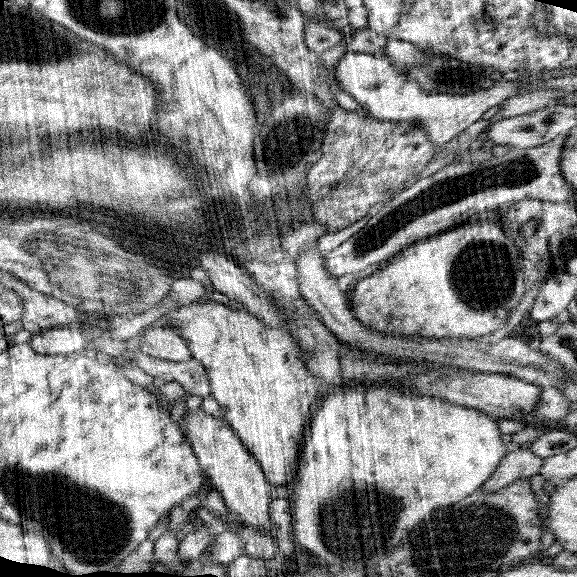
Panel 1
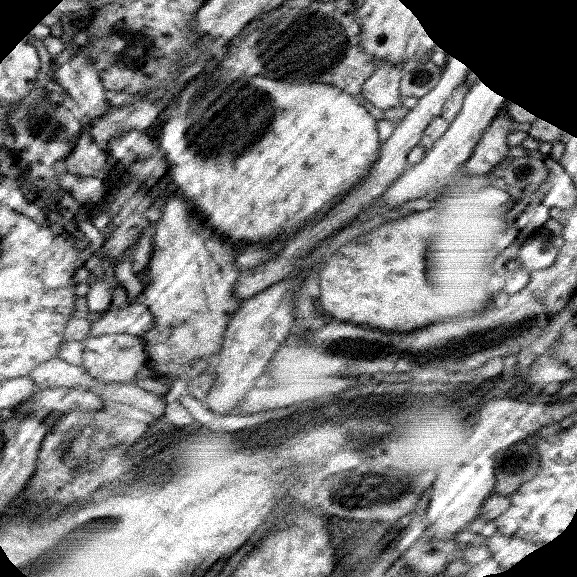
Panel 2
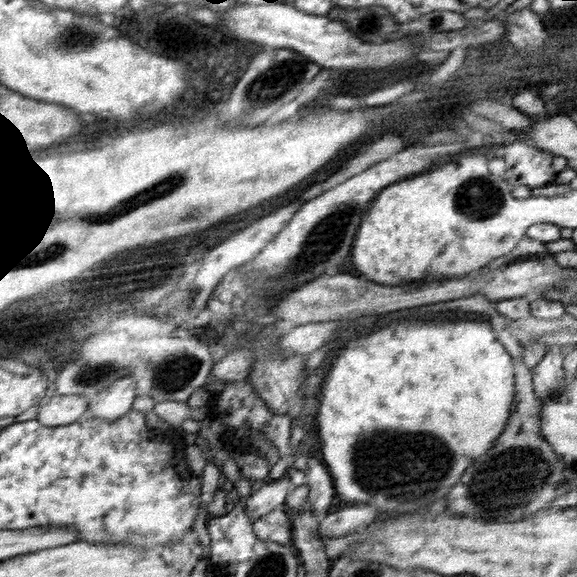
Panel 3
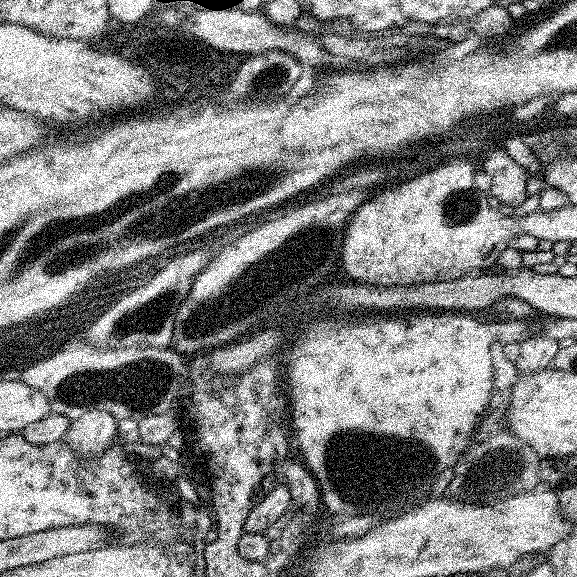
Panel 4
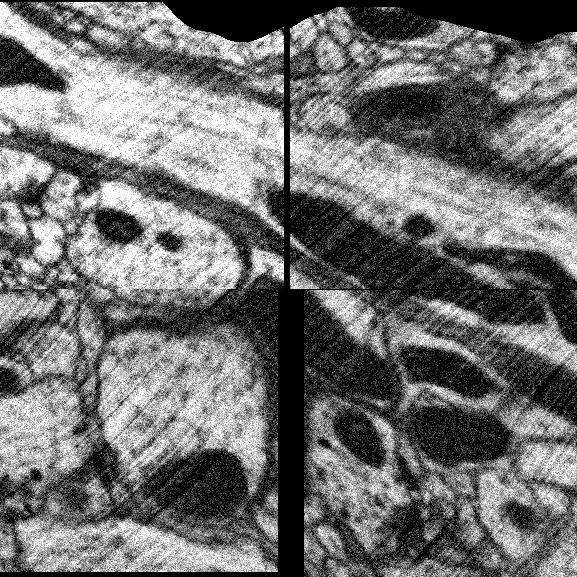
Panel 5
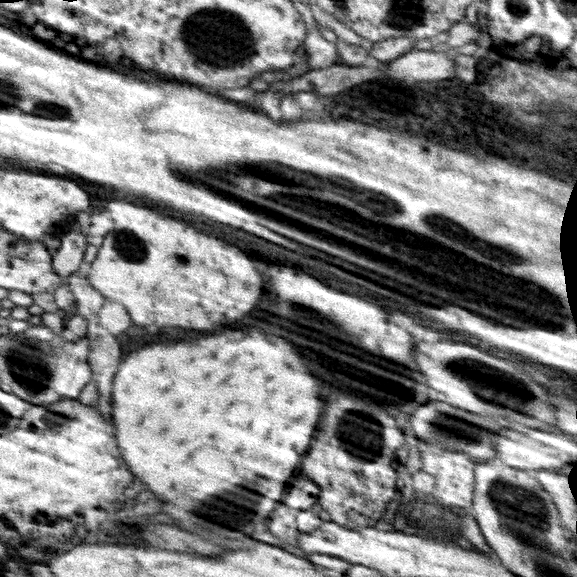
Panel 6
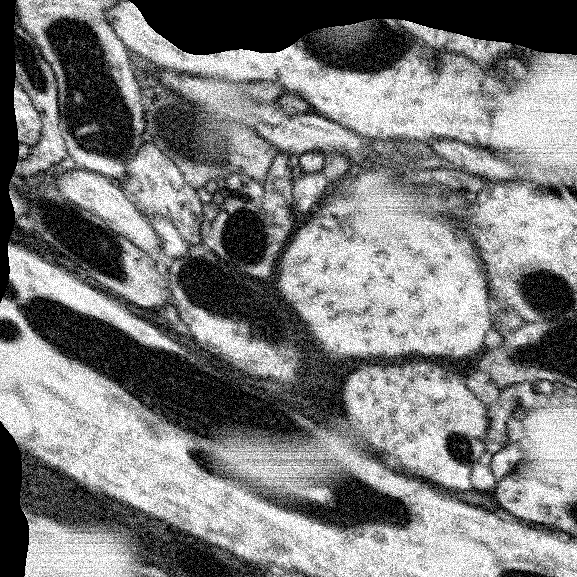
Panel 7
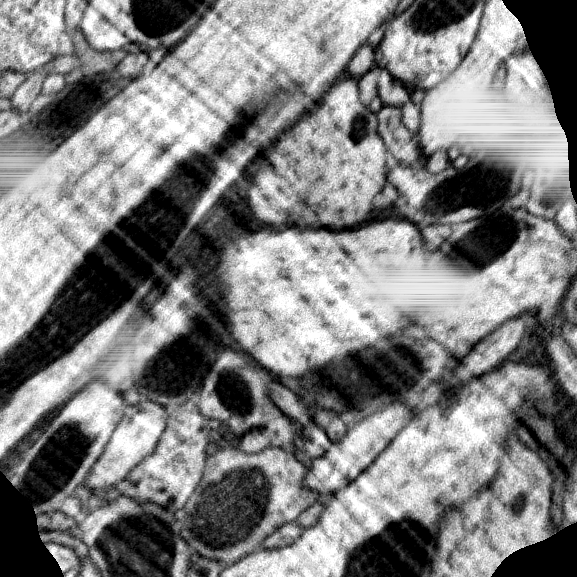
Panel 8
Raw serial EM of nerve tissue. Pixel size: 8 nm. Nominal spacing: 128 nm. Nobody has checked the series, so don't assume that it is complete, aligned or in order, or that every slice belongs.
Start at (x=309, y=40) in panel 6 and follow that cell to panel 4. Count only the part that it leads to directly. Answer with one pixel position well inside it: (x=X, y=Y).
(x=284, y=11)

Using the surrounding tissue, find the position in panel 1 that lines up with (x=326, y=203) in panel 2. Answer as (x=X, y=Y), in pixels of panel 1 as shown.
(x=409, y=379)

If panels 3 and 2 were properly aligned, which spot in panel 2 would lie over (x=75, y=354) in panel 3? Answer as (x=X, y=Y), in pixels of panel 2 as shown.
(x=54, y=428)

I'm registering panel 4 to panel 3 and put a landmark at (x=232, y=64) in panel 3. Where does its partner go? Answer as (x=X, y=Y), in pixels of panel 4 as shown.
(x=220, y=75)

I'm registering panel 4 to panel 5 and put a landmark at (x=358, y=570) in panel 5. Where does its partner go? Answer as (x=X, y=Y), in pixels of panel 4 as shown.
(x=250, y=524)

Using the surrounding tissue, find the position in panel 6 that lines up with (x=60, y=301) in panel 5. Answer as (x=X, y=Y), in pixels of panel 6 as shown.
(x=66, y=334)

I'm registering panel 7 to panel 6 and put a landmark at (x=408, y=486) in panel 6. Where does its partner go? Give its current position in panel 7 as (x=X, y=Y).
(x=208, y=177)

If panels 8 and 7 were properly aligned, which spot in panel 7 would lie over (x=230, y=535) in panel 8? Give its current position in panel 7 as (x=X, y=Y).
(x=180, y=105)

